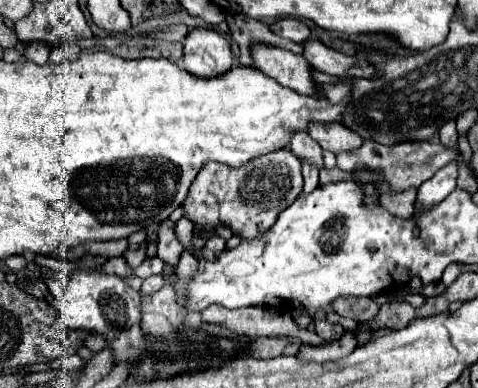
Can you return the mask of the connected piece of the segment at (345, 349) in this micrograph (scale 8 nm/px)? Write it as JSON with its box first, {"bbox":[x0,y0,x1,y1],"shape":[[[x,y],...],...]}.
{"bbox":[297,333,357,363],"shape":[[[349,333],[349,335],[343,335],[339,341],[333,341],[333,343],[323,345],[323,347],[301,345],[297,357],[299,357],[301,361],[315,361],[315,363],[335,361],[335,359],[341,359],[341,357],[351,355],[355,347],[357,347],[357,337]]]}

